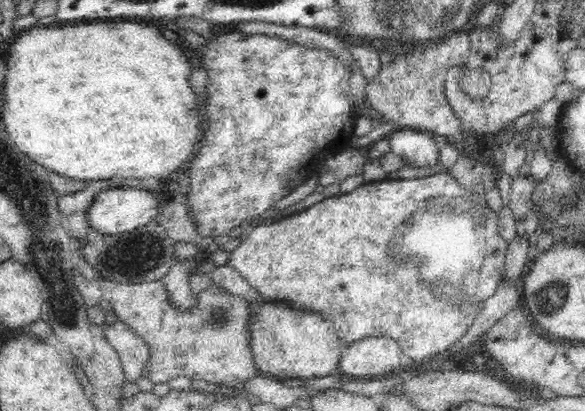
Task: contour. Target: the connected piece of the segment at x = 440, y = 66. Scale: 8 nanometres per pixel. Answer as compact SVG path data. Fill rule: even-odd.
M459 30L447 35L433 46L407 47L403 54L393 56L389 66L382 67L377 78L367 83L365 96L369 112L382 120L389 121L397 129L415 129L446 141L458 148L465 148L469 142L463 134L461 121L455 116L446 99L445 80L447 71L467 62L471 39L468 33Z

